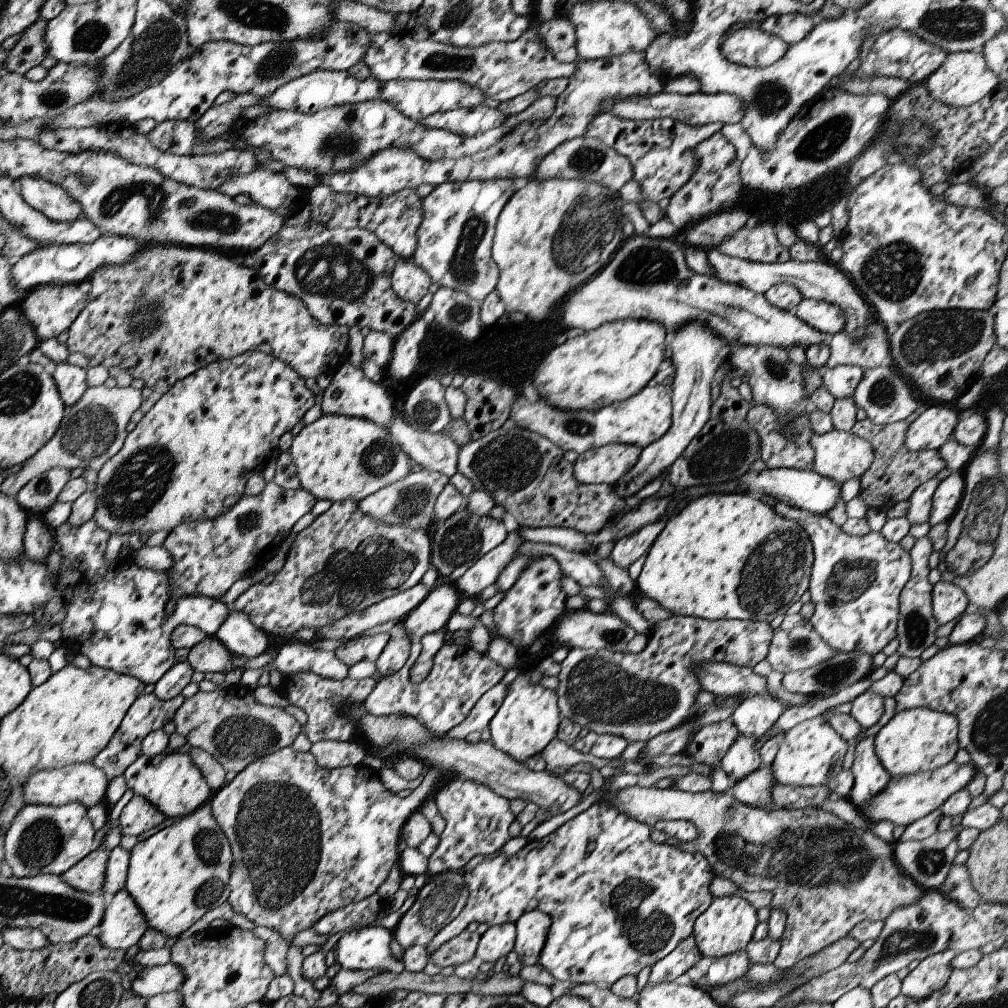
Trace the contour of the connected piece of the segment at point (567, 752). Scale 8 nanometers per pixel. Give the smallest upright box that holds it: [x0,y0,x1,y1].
[541,736,628,772]

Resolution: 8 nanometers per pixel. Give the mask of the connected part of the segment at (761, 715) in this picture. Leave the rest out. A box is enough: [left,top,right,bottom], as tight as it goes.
[730,693,787,738]

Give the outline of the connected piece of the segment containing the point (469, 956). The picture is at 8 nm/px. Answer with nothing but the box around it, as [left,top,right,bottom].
[428,928,480,969]

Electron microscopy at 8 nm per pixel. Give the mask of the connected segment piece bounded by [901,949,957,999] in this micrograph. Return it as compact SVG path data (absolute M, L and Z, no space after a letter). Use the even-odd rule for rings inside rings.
M947 949L928 956L901 981L901 994L922 999L942 989L953 972L952 960L957 956L954 950Z

